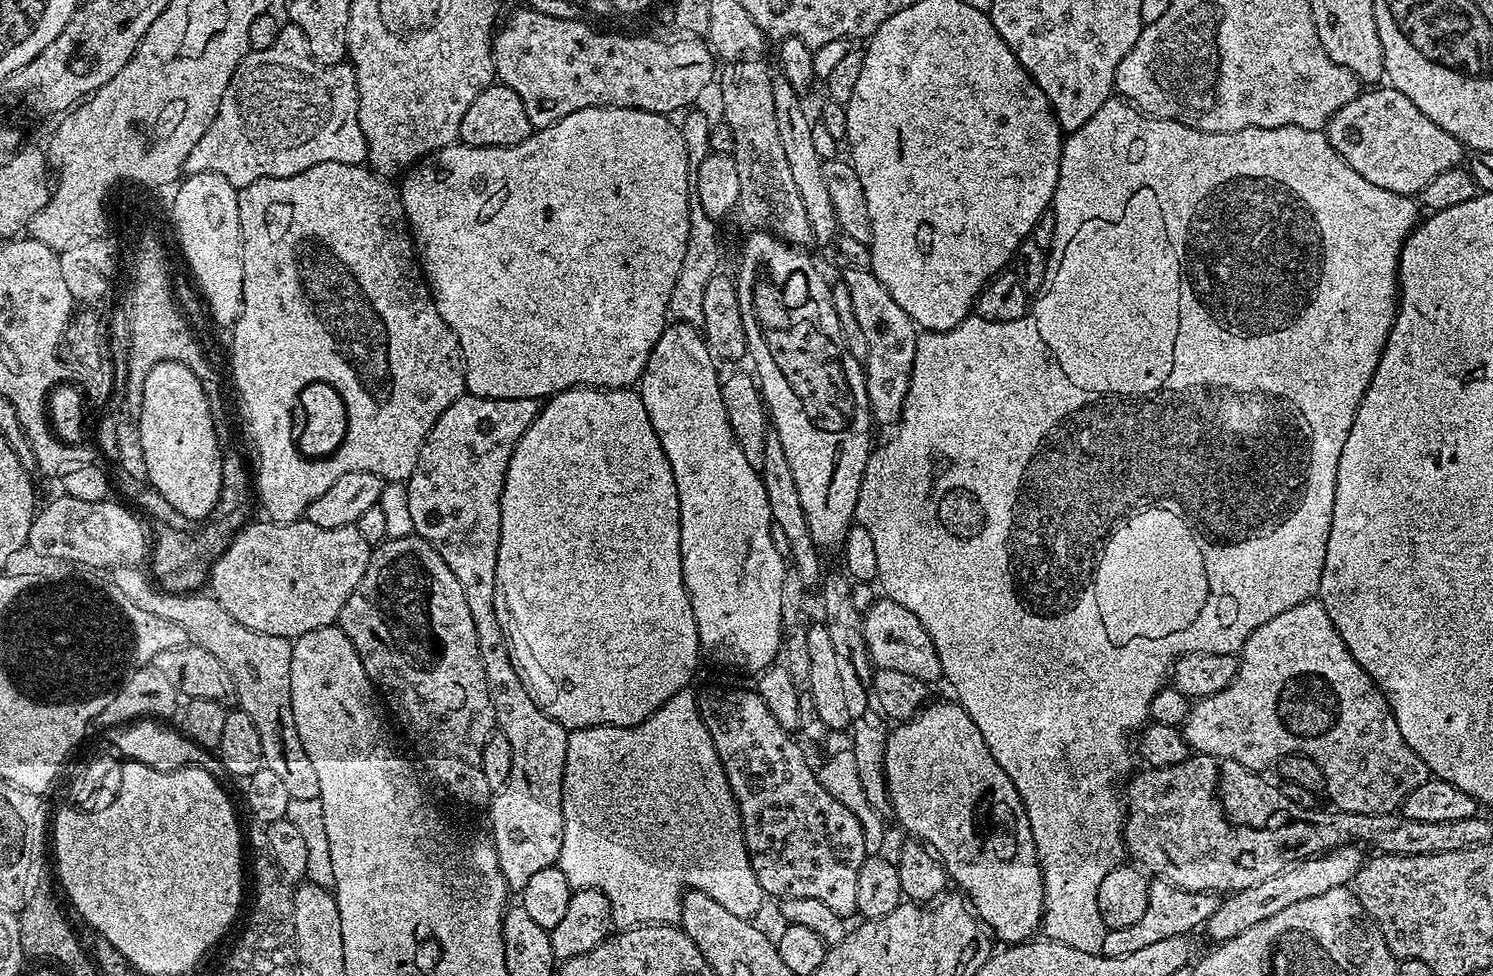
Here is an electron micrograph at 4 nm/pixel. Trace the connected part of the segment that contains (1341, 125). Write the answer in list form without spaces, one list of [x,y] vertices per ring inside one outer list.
[[[1391,86],[1380,87],[1361,91],[1359,96],[1346,102],[1342,110],[1338,110],[1329,118],[1326,135],[1330,146],[1334,146],[1336,153],[1351,168],[1358,170],[1358,174],[1362,174],[1366,182],[1374,186],[1382,186],[1382,190],[1390,190],[1394,194],[1415,197],[1426,186],[1430,186],[1430,182],[1434,182],[1438,174],[1457,167],[1465,159],[1466,149],[1458,138],[1454,138],[1454,134],[1430,122],[1430,118],[1426,118],[1426,114],[1422,114],[1422,110],[1418,110],[1418,106],[1414,106],[1414,102],[1406,98],[1406,94]]]

